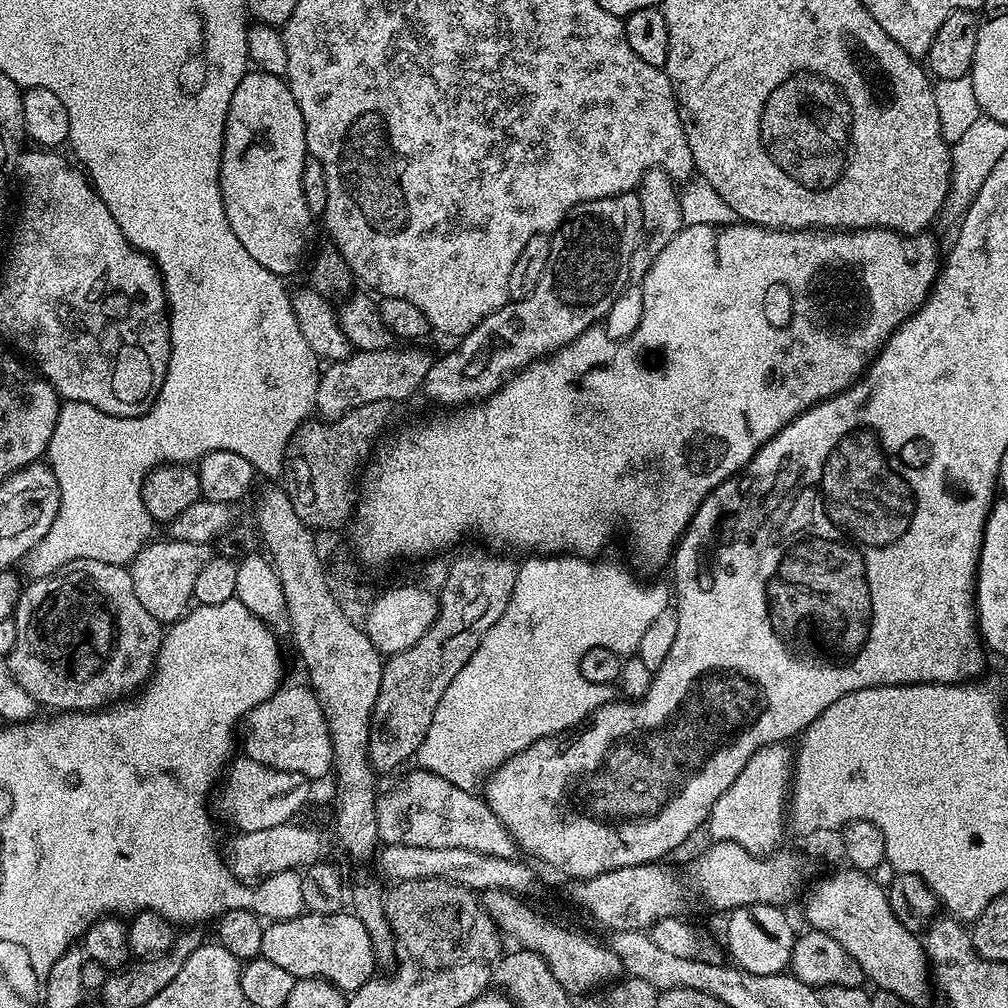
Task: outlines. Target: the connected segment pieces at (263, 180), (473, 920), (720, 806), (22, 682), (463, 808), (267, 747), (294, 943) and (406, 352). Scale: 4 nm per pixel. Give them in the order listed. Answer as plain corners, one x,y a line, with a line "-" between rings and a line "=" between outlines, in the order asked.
259,70
245,72
242,82
238,82
238,90
234,90
234,98
230,98
230,110
224,123
220,167
222,202
226,206
230,230
238,234
238,242
246,246
250,258
281,278
288,278
291,272
303,266
304,259
305,264
309,259
307,248
312,244
314,217
310,206
306,206
306,194
302,188
302,170
308,156
302,110
288,89
287,79
=
449,880
393,883
384,897
384,909
395,943
408,951
409,961
423,968
453,968
466,962
488,964
499,961
505,951
501,930
484,909
481,897
=
783,743
759,748
750,758
750,762
742,766
742,774
738,774
730,790
726,790
726,794
722,794
718,802
714,802
712,812
708,815
706,832
712,835
713,841
734,842
745,848
750,855
763,857
775,853
781,847
780,839
784,836
784,824
786,828
786,797
790,792
790,769
794,764
793,749
788,747
787,743
=
74,560
70,566
47,577
42,587
52,592
44,600
44,624
36,620
30,621
28,628
26,624
18,646
6,657
8,668
22,690
26,690
37,705
52,708
48,710
95,712
143,689
156,667
162,625
138,602
131,571
119,564
=
414,768
396,788
384,793
376,802
378,834
385,845
426,846
427,848
457,848
458,850
478,850
478,854
494,854
498,858
513,858
517,855
516,841
502,826
502,822
490,810
488,801
477,793
462,790
452,782
447,782
440,775
=
281,687
266,702
259,705
246,717
246,728
248,733
243,733
242,748
246,751
247,759
256,760
259,764
266,765
267,768
278,768
287,772
301,772
308,780
316,782
319,776
329,775
334,764
332,755
332,735
328,732
328,723
324,717
322,706
318,702
315,692
311,687
288,688
=
351,911
301,914
289,920
273,920
262,934
260,956
282,966
297,980
323,980
345,994
357,992
378,968
376,951
366,926
=
393,346
382,350
356,350
345,360
329,363
320,373
315,411
325,421
337,420
358,406
370,402
399,402
419,393
434,356
424,346

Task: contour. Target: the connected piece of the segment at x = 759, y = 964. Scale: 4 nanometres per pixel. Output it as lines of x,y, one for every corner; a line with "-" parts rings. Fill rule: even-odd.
757,904
755,907
733,908
727,913
724,940
735,967
755,976
778,976
791,965
797,933
792,932
792,924
784,911
775,904

